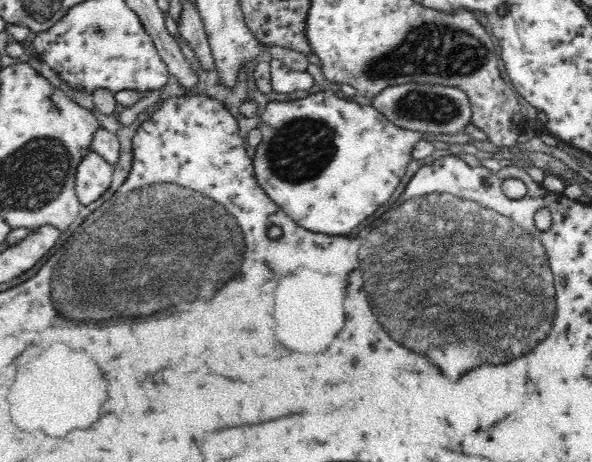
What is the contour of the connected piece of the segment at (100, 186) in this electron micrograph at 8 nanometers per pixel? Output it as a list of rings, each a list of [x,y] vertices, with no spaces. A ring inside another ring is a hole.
[[[93,151],[81,159],[75,175],[75,191],[81,207],[95,202],[108,190],[114,170],[114,165]]]

